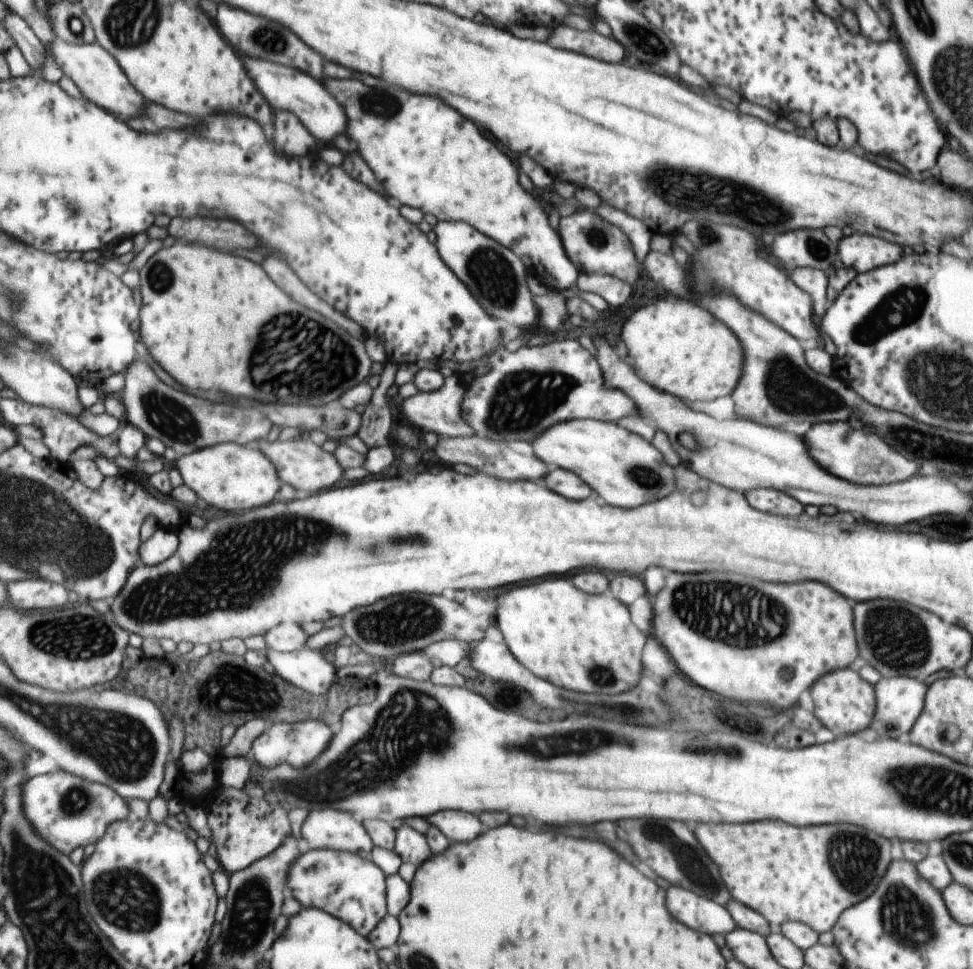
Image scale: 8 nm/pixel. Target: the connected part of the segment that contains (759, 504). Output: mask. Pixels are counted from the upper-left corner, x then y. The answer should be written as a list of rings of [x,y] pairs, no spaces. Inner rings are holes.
[[[757,488],[753,492],[745,492],[743,496],[749,500],[749,504],[753,504],[753,508],[771,515],[793,518],[793,516],[802,516],[804,512],[800,502],[784,492],[773,490],[773,488]]]

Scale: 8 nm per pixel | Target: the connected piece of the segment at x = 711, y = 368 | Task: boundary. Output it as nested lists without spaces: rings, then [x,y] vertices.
[[[671,296],[635,310],[623,324],[620,338],[637,376],[685,403],[730,395],[744,371],[745,354],[733,332],[703,308]]]

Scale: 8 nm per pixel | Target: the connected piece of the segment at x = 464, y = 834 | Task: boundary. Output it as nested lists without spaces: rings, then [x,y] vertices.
[[[441,810],[441,812],[435,812],[433,816],[427,816],[426,820],[451,843],[469,842],[481,832],[479,820],[467,812]]]

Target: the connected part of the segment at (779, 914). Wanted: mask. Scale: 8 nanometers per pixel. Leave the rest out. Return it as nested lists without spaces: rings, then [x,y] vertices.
[[[759,820],[747,824],[695,824],[695,840],[715,864],[730,898],[754,910],[772,929],[784,922],[800,922],[821,934],[836,924],[845,910],[865,900],[881,882],[891,859],[889,840],[851,824],[829,826],[789,826],[779,820]]]

